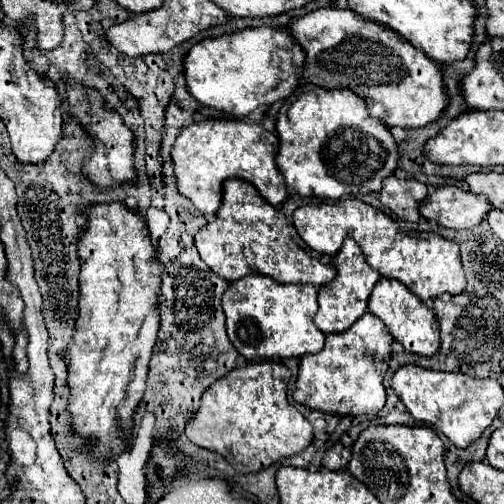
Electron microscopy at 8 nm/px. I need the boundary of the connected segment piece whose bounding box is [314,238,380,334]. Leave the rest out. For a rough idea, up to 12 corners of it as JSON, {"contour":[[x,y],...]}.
{"contour":[[346,238],[338,274],[318,290],[316,328],[348,330],[368,308],[380,274]]}

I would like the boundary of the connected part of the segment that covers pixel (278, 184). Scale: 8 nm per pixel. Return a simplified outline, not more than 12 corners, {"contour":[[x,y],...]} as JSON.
{"contour":[[244,120],[182,128],[178,190],[206,218],[228,178],[280,206],[278,136]]}

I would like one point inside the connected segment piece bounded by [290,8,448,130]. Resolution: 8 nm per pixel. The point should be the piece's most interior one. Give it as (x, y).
(400, 85)

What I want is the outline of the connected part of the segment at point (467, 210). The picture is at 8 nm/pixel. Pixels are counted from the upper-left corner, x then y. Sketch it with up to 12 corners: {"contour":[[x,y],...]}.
{"contour":[[438,186],[420,204],[444,228],[474,228],[488,198]]}

